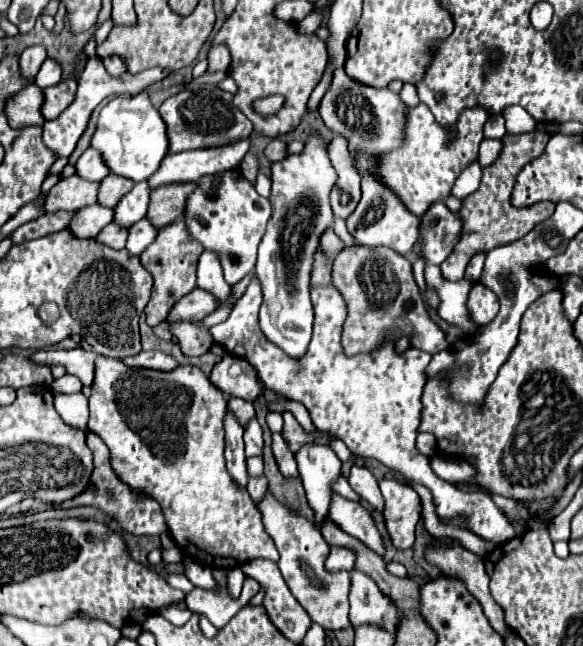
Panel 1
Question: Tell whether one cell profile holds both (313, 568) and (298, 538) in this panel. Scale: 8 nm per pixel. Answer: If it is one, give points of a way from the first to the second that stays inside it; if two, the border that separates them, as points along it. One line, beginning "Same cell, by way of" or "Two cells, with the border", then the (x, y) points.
Same cell, by way of (312, 545)

